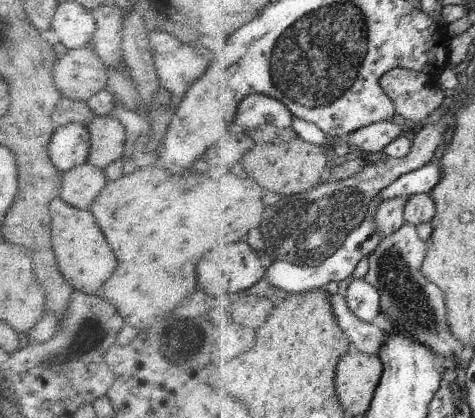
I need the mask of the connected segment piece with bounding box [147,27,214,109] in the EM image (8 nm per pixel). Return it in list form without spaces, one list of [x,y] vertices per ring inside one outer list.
[[[152,27],[148,30],[147,38],[149,39],[149,48],[151,49],[155,60],[159,86],[172,93],[172,100],[168,105],[168,108],[176,109],[183,99],[185,92],[194,82],[204,76],[206,69],[210,66],[210,63],[214,58],[211,46],[206,46],[206,43],[200,39],[196,39],[190,43],[180,42],[179,39],[169,33],[163,33]]]

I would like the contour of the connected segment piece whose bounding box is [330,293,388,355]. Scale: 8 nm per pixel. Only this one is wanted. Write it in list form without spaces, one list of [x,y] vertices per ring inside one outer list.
[[[336,293],[330,300],[341,327],[349,335],[353,348],[378,355],[381,346],[387,341],[387,332],[380,326],[361,319],[351,308],[347,295]]]

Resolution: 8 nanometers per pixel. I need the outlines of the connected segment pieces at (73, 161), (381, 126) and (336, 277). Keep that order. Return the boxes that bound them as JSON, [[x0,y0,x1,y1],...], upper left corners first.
[[48,122,90,173],[347,121,404,153],[266,191,384,294]]

